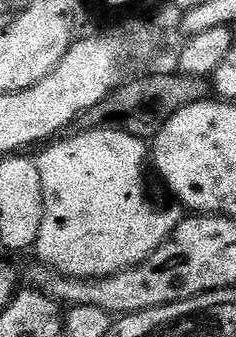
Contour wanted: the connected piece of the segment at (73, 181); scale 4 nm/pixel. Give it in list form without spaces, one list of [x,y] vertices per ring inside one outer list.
[[[109,126],[107,128],[95,128],[93,132],[76,132],[73,140],[57,139],[49,143],[41,156],[38,156],[36,165],[42,174],[42,194],[44,195],[44,217],[42,218],[42,230],[38,230],[38,238],[34,249],[35,255],[40,255],[40,260],[44,264],[49,264],[53,268],[53,273],[78,280],[94,280],[102,276],[113,276],[119,272],[125,272],[127,268],[133,268],[135,264],[141,264],[147,260],[150,254],[154,254],[163,244],[168,241],[168,235],[177,228],[182,219],[182,212],[179,207],[155,208],[148,201],[148,192],[144,189],[144,160],[149,159],[150,148],[139,136],[131,136],[122,128]]]

